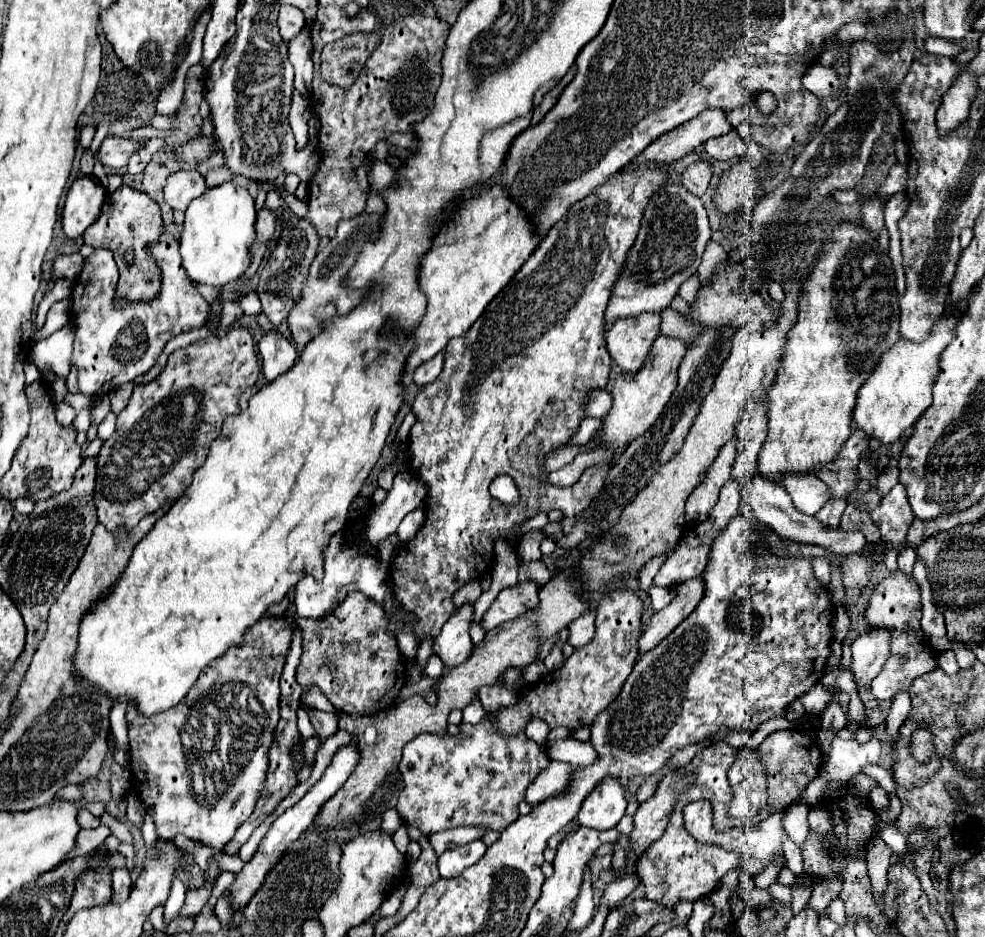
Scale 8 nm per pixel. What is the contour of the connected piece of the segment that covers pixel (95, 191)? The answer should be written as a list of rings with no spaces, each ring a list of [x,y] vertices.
[[[84,175],[74,181],[68,191],[64,211],[62,211],[62,229],[68,237],[80,237],[88,225],[96,221],[104,203],[106,191],[96,177]]]

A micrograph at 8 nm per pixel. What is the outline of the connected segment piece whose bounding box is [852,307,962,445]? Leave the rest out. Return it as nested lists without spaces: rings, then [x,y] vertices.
[[[948,307],[948,311],[940,317],[940,321],[932,327],[932,333],[922,343],[898,341],[884,357],[880,357],[872,377],[860,387],[858,403],[852,413],[852,421],[856,429],[862,429],[870,439],[878,439],[880,445],[896,443],[928,409],[932,403],[932,385],[938,375],[938,359],[944,347],[954,337],[954,325],[962,307]]]

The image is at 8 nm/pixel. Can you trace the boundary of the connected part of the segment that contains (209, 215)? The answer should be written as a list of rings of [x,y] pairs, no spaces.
[[[222,183],[196,197],[186,209],[184,231],[180,239],[182,265],[188,277],[196,283],[208,283],[216,287],[224,287],[226,283],[240,279],[252,261],[250,247],[256,241],[256,217],[254,197],[246,187]]]

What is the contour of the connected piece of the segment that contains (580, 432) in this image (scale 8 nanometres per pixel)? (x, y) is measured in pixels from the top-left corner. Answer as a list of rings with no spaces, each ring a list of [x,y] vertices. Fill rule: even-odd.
[[[584,417],[584,419],[582,419],[582,423],[578,425],[576,433],[572,435],[570,445],[588,447],[588,445],[590,445],[590,441],[592,441],[592,437],[594,437],[594,433],[598,431],[598,427],[600,427],[600,425],[602,425],[602,423],[600,423],[600,419],[590,419],[590,417]]]

